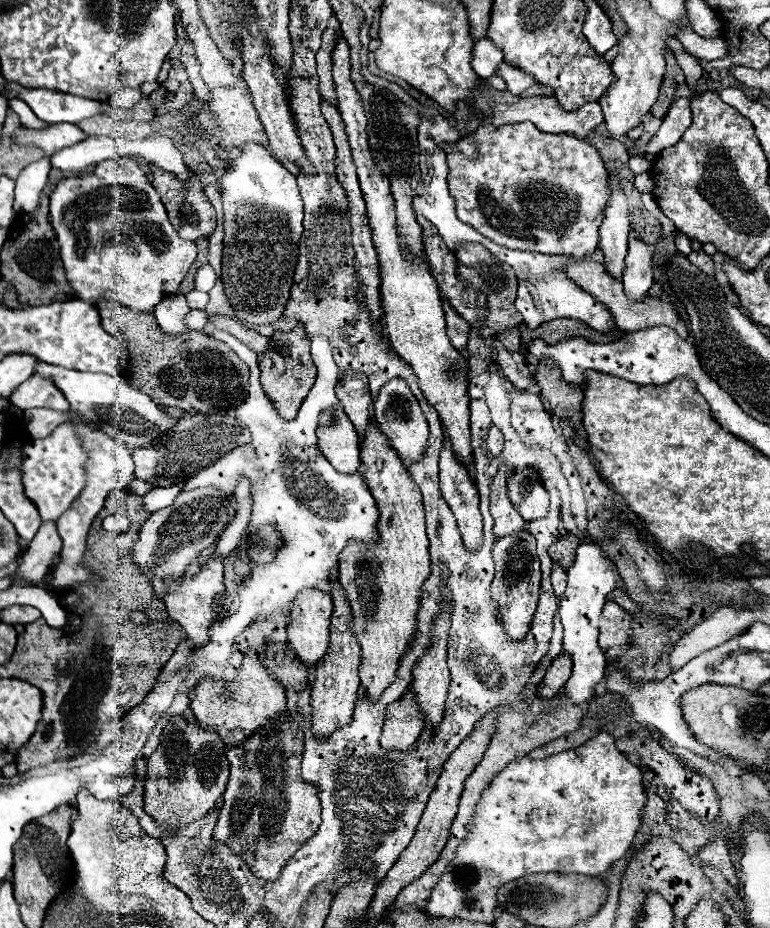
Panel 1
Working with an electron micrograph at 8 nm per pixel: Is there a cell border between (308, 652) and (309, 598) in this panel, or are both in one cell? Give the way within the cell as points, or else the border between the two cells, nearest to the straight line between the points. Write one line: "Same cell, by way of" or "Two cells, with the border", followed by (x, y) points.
Same cell, by way of (307, 625)

